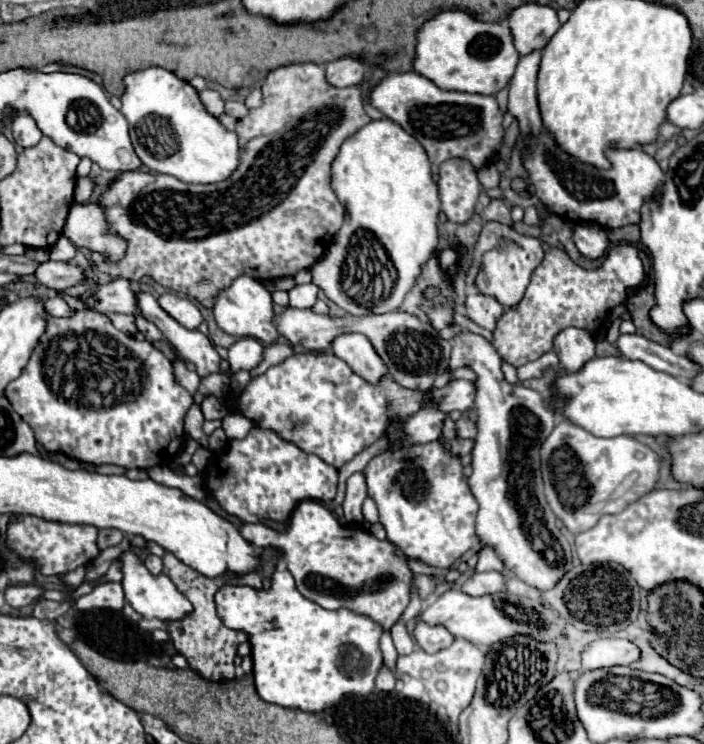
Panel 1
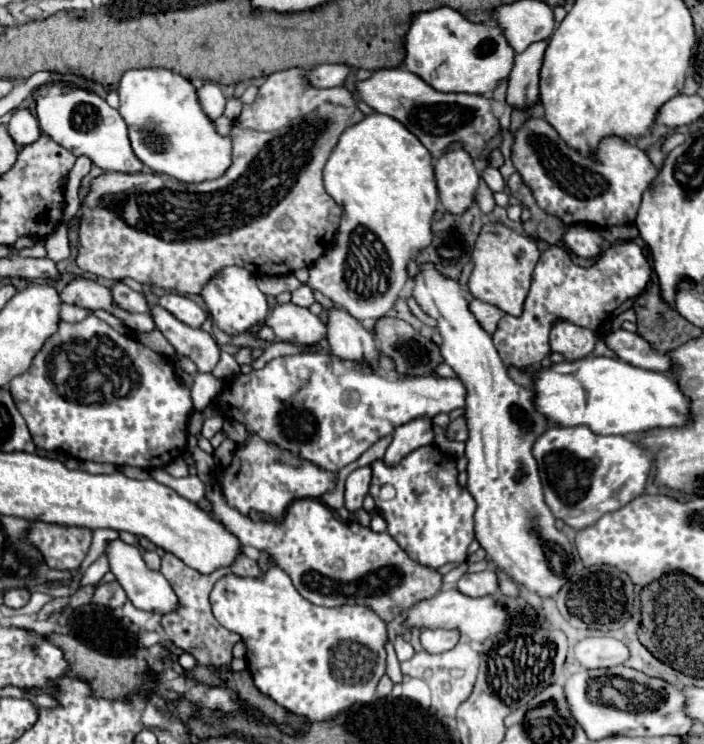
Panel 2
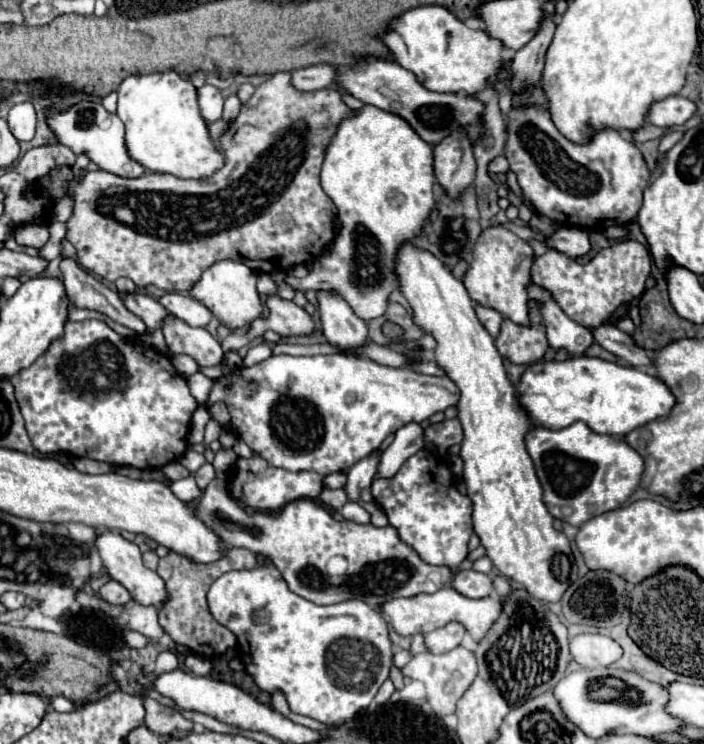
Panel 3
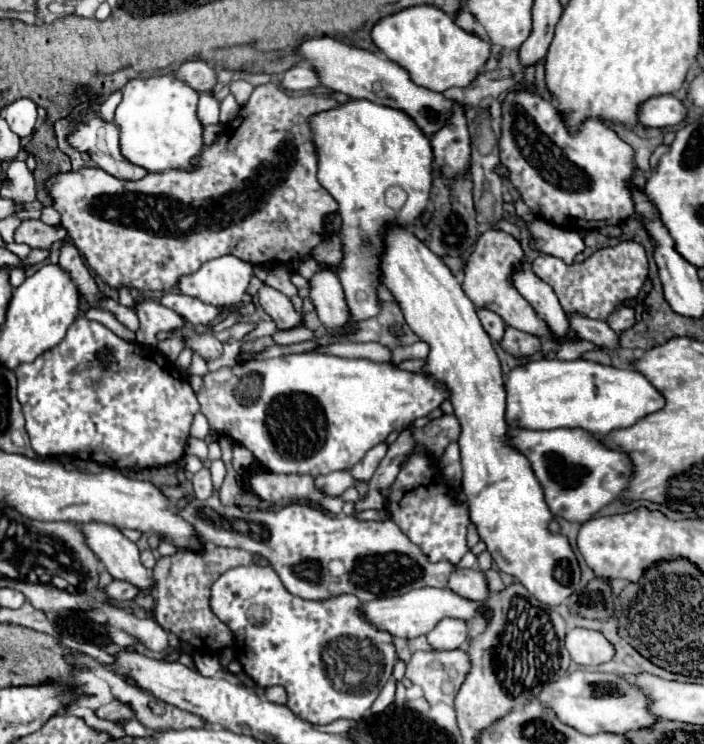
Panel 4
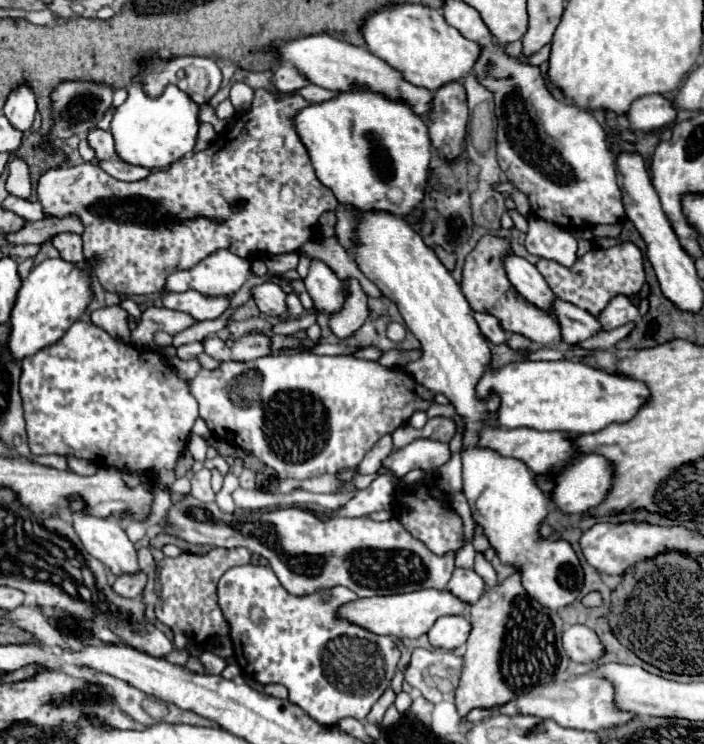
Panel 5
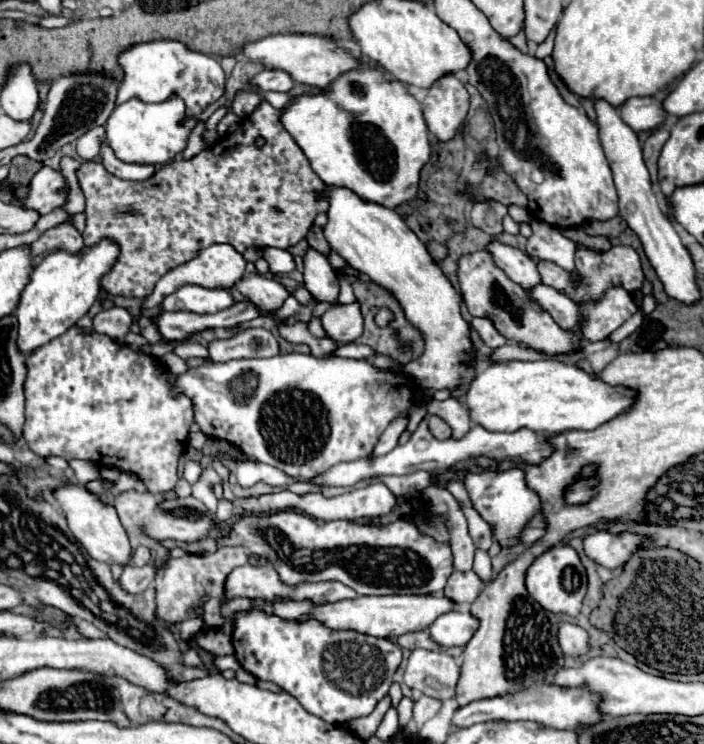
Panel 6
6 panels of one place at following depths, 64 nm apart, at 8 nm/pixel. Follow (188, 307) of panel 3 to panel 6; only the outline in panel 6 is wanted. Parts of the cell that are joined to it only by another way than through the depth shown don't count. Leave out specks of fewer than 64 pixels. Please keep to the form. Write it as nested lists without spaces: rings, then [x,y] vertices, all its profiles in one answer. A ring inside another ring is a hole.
[[[184,284],[164,298],[162,310],[188,310],[196,314],[214,314],[230,308],[234,298],[226,288],[200,288],[198,284]]]

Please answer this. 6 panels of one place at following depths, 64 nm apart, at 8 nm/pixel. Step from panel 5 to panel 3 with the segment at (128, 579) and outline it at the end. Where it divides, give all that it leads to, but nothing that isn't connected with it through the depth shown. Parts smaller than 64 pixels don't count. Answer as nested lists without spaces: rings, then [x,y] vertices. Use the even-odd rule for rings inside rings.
[[[110,580],[108,584],[104,584],[100,588],[100,596],[106,600],[106,602],[112,602],[112,604],[126,604],[132,596],[130,592],[116,580]]]

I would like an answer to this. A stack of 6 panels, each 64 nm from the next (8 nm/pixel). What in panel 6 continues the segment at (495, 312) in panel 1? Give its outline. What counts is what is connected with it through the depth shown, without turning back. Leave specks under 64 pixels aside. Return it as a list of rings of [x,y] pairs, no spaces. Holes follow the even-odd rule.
[[[472,318],[470,326],[478,332],[482,342],[490,348],[500,348],[506,344],[506,338],[492,326],[492,322],[488,318]]]

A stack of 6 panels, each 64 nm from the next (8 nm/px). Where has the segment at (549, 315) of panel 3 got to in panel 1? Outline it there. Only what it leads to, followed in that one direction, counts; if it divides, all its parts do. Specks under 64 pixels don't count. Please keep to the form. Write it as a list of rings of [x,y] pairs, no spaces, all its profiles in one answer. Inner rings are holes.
[[[564,328],[554,336],[554,352],[560,358],[560,374],[576,372],[594,358],[594,338],[582,328]]]

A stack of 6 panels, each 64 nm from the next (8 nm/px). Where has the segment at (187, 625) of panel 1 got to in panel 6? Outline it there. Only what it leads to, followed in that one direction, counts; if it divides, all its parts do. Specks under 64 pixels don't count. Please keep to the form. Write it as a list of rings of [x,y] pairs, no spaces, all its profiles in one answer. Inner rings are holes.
[[[224,546],[218,548],[214,554],[184,554],[182,558],[170,558],[156,574],[154,588],[156,588],[156,604],[158,604],[158,616],[168,622],[182,622],[190,618],[192,610],[198,606],[202,594],[210,594],[210,600],[204,604],[206,612],[206,624],[210,628],[216,628],[222,624],[220,616],[220,594],[224,592],[224,580],[226,576],[236,568],[244,566],[248,562],[248,556],[242,546]]]

